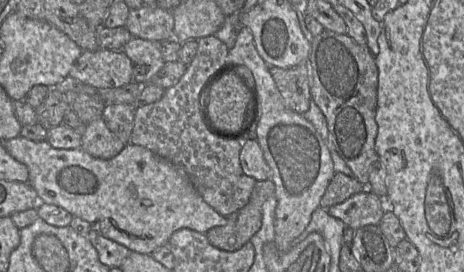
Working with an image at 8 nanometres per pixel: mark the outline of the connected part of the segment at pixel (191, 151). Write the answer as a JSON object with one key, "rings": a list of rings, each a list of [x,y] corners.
{"rings":[[[215,35],[198,39],[195,57],[179,81],[165,89],[160,100],[137,105],[130,143],[143,146],[158,156],[180,166],[204,201],[224,217],[244,207],[257,182],[246,175],[240,164],[241,140],[225,140],[211,134],[204,126],[199,103],[210,78],[227,61],[229,49]]]}

